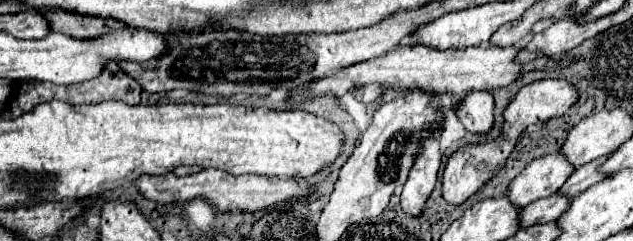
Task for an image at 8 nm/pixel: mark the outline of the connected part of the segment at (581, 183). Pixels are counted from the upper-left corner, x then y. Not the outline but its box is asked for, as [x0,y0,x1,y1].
[559,157,607,197]

